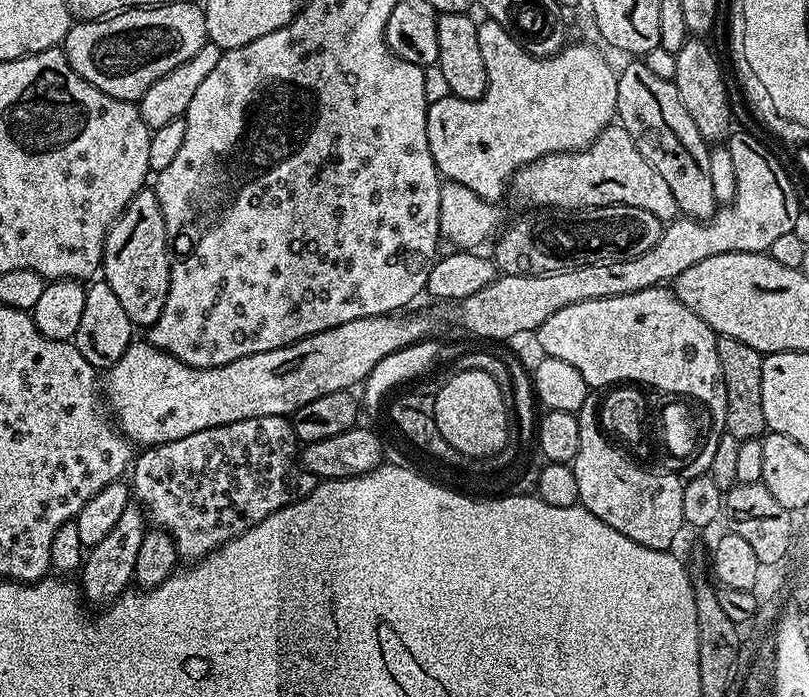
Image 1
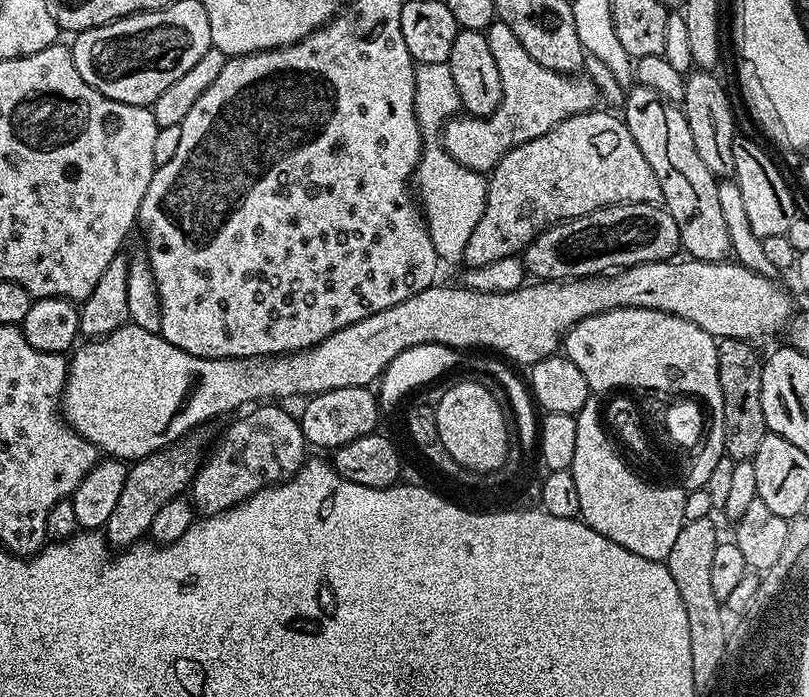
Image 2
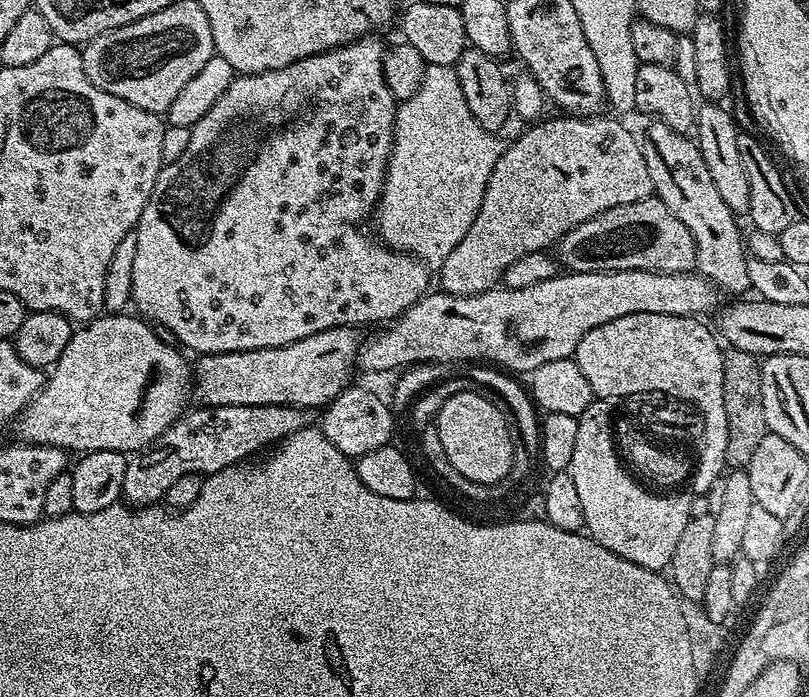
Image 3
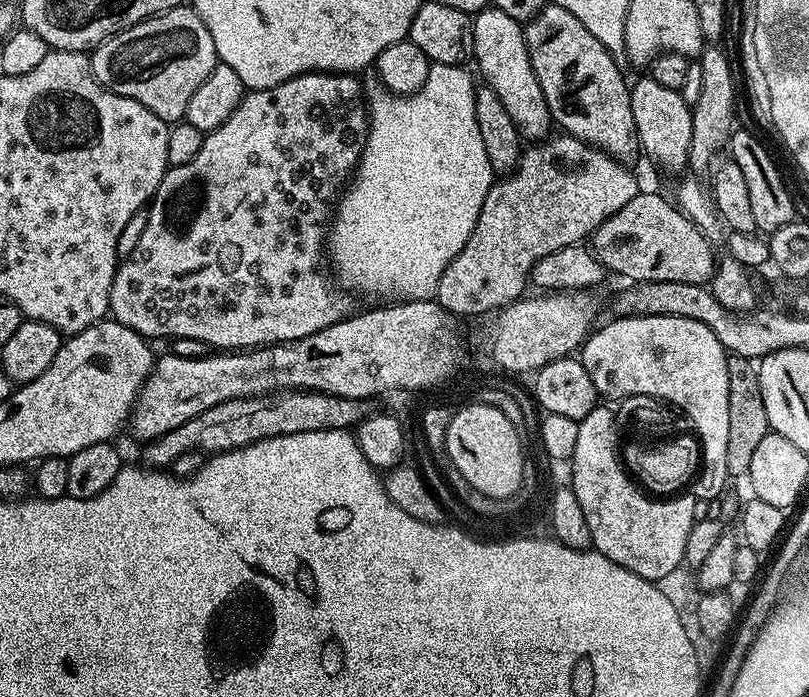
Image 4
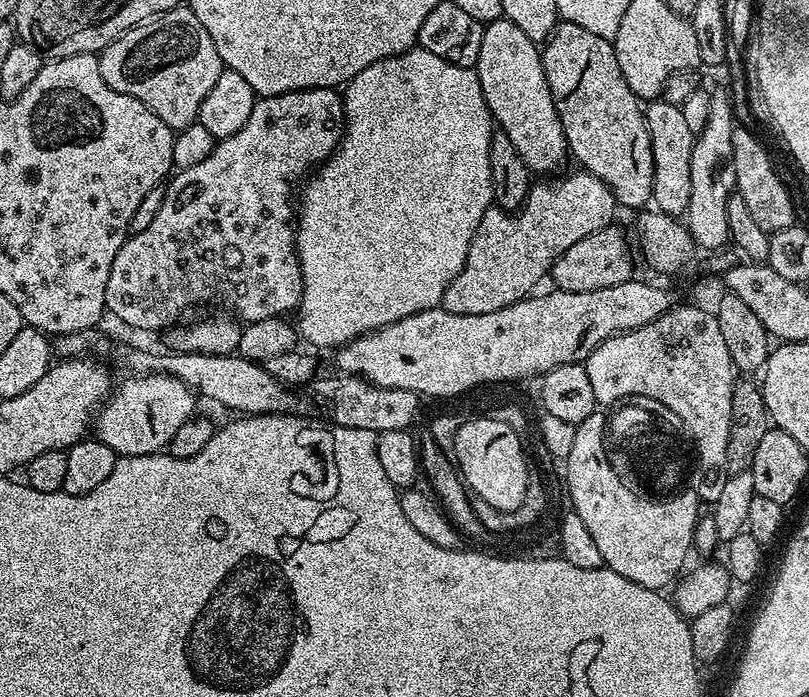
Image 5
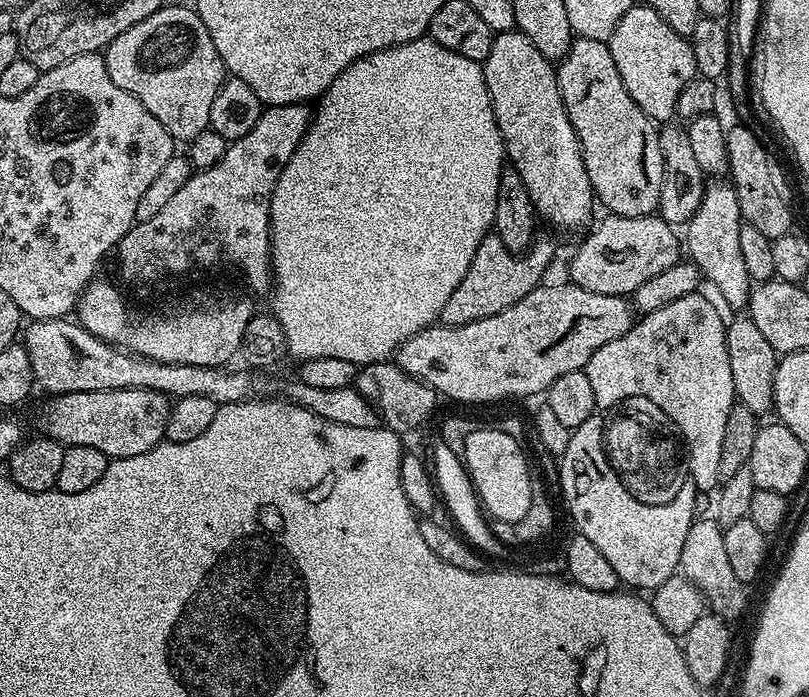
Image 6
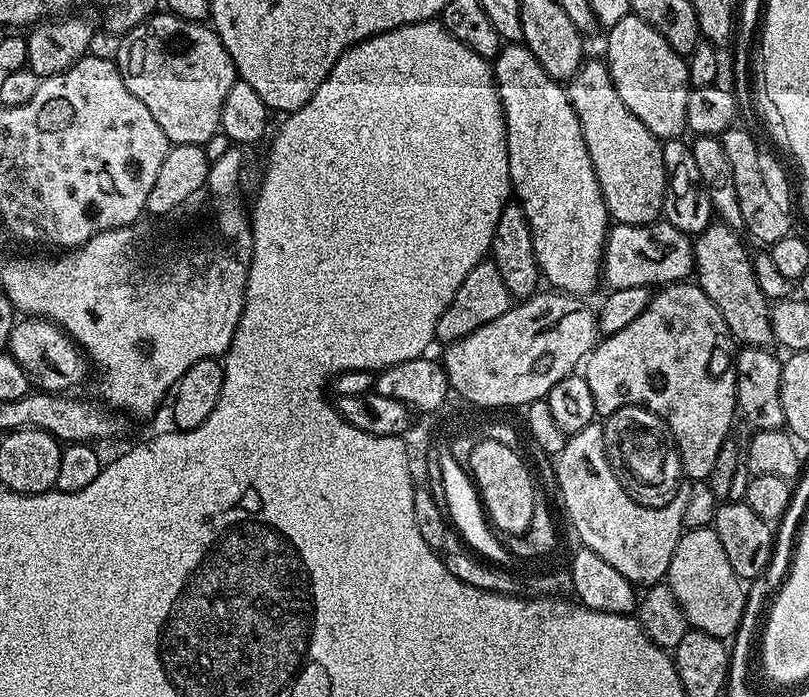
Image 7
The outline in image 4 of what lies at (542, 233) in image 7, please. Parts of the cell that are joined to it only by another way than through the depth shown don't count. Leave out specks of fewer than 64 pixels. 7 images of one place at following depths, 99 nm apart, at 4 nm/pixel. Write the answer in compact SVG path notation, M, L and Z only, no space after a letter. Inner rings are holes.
M483 8L472 16L472 56L480 67L480 76L487 87L498 94L498 102L506 106L506 114L514 118L514 126L528 142L539 142L553 131L554 121L546 106L542 86L530 66L530 54L526 50L521 21L510 18L506 10Z

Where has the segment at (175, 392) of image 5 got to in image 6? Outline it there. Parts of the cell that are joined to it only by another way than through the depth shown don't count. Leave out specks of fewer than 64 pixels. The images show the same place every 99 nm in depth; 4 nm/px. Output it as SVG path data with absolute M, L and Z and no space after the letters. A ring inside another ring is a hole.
M90 390L89 392L61 392L53 395L40 416L39 431L59 444L69 448L74 446L94 446L111 459L134 458L134 454L146 454L155 444L165 439L168 420L172 417L169 397L154 390Z

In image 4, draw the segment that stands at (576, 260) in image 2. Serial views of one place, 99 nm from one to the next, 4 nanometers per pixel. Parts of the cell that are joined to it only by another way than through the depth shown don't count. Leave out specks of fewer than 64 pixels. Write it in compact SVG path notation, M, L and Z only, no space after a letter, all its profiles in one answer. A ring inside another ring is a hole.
M641 191L618 214L606 218L602 226L590 237L590 250L596 259L604 265L609 273L617 272L625 276L628 282L690 282L691 284L707 285L716 272L717 253L712 253L713 241L705 236L691 218L671 199L659 196L656 192Z

